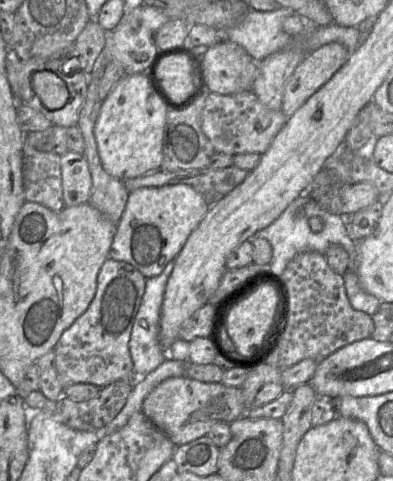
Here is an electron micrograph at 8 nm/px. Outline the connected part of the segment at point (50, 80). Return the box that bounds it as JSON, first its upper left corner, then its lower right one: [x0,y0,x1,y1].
[31,72,68,111]

